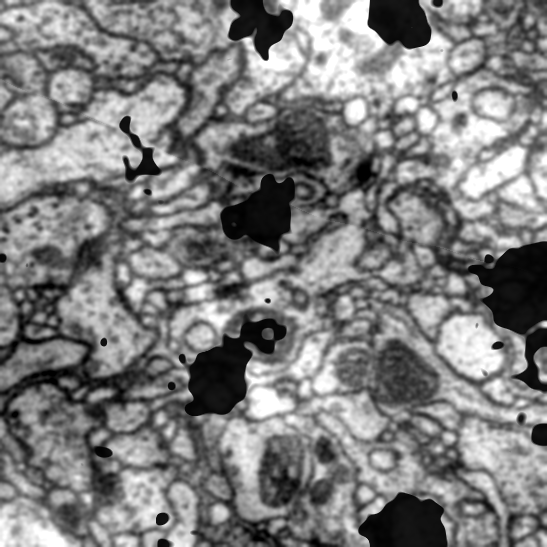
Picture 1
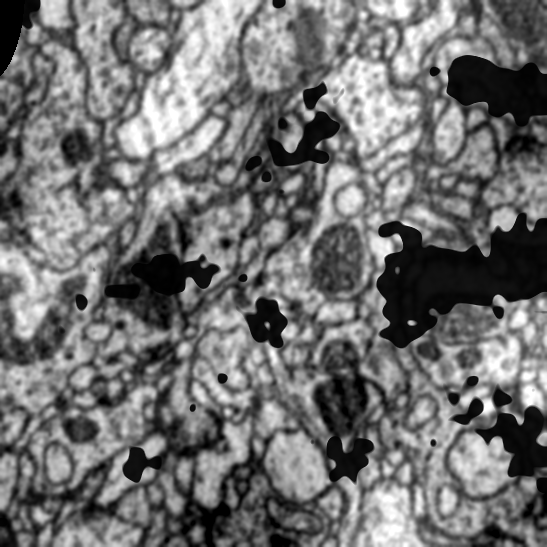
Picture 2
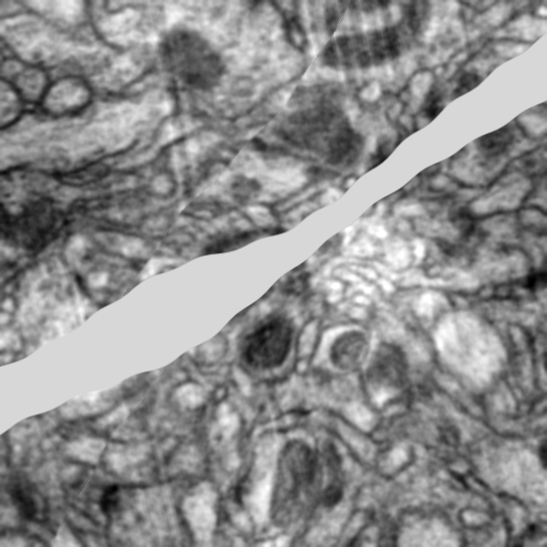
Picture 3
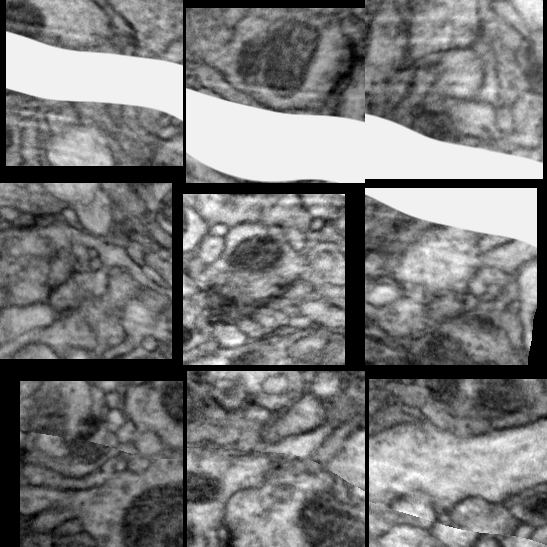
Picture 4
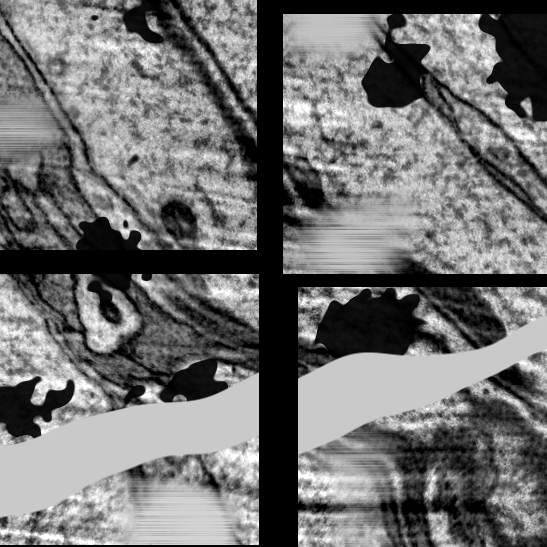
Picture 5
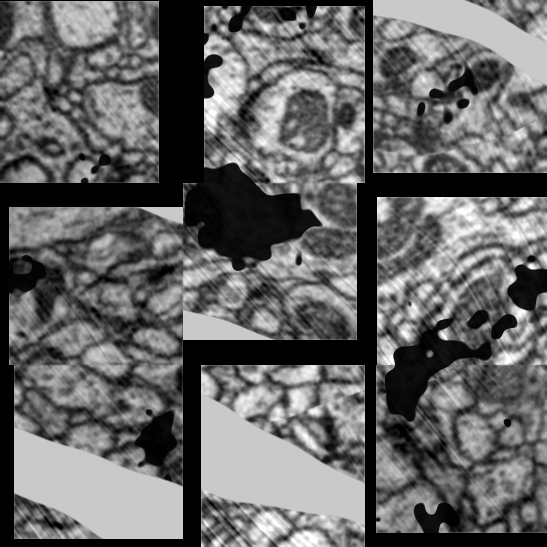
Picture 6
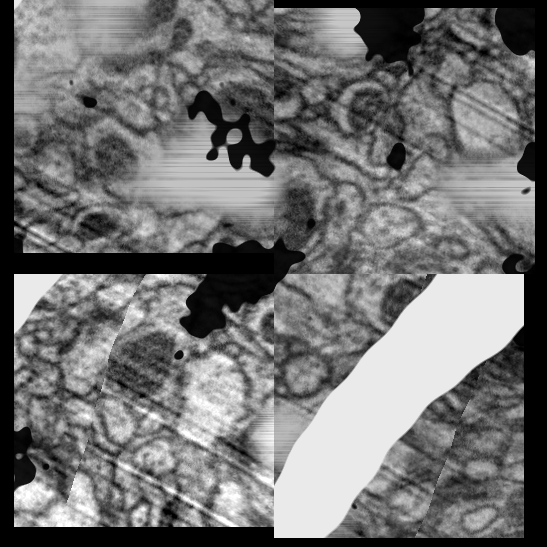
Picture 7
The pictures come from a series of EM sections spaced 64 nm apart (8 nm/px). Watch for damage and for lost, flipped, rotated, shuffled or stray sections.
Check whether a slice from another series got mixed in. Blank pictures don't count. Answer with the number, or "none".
5

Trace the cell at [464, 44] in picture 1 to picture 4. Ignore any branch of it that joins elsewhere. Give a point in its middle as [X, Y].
[44, 521]

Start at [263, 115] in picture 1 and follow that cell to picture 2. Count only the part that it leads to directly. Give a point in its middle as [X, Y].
[127, 233]

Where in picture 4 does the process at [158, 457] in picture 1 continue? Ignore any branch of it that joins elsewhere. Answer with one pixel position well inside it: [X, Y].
[461, 73]

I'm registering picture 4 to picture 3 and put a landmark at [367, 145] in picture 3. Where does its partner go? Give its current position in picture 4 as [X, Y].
[158, 400]

